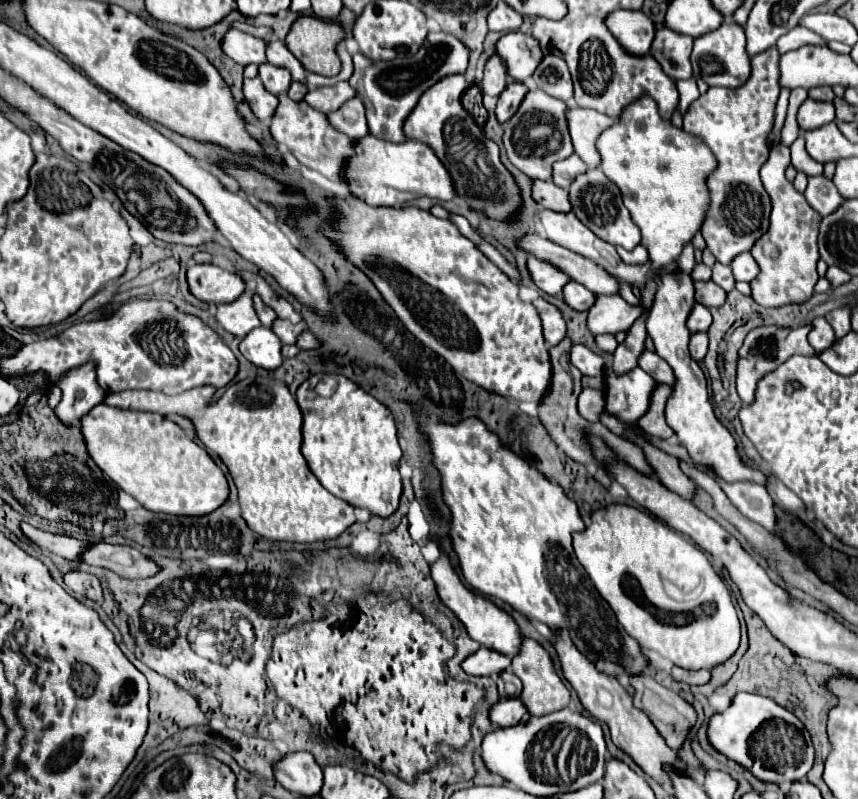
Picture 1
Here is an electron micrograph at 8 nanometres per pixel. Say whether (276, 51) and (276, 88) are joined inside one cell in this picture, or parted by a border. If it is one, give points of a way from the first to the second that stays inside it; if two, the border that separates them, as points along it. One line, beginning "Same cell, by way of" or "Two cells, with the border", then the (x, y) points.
Two cells, with the border (266, 61), (269, 64), (272, 64), (273, 66), (282, 66), (283, 68), (289, 70), (289, 72), (291, 73), (292, 81)

